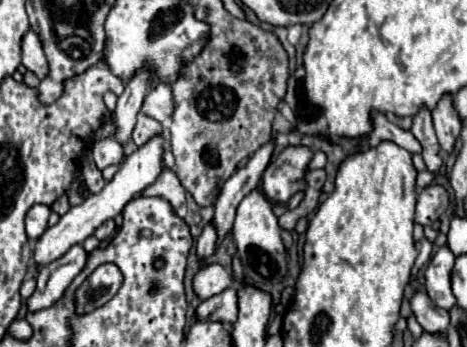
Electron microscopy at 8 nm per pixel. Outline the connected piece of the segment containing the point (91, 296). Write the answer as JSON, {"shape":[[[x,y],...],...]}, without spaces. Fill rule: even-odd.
{"shape":[[[101,264],[89,278],[77,288],[75,292],[75,306],[77,314],[87,314],[109,302],[117,290],[121,288],[123,274],[113,264]]]}

